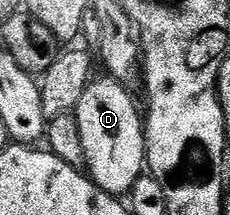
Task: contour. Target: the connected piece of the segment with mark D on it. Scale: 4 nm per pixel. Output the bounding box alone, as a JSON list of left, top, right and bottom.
[74,75,146,195]

